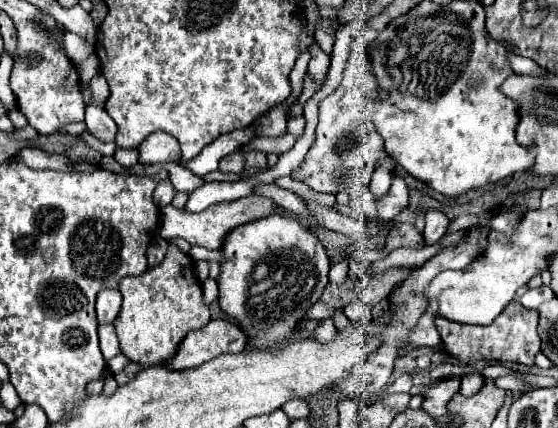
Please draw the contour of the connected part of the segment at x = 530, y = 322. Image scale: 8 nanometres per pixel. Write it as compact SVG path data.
M510 301L506 309L490 323L490 325L464 325L450 319L442 319L440 315L434 317L438 333L444 341L444 347L462 363L474 363L480 359L492 361L516 361L524 365L534 365L534 357L540 351L540 337L538 337L538 311L526 309L518 301Z

